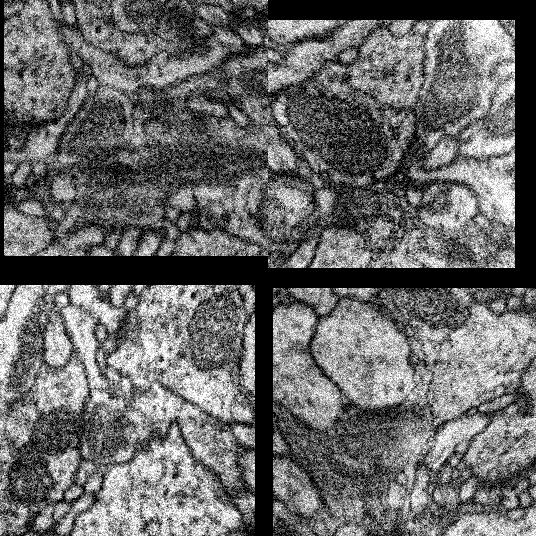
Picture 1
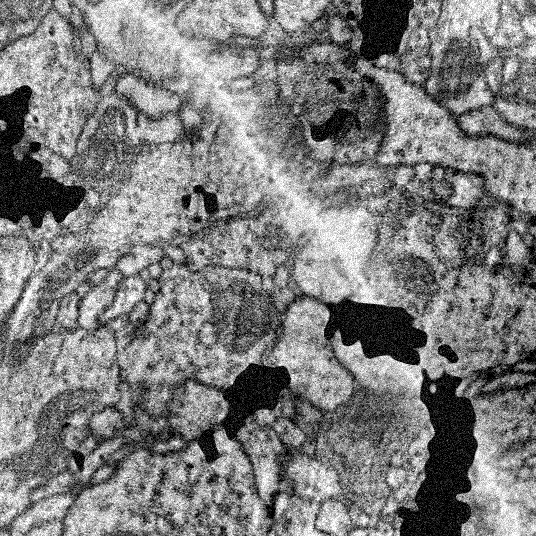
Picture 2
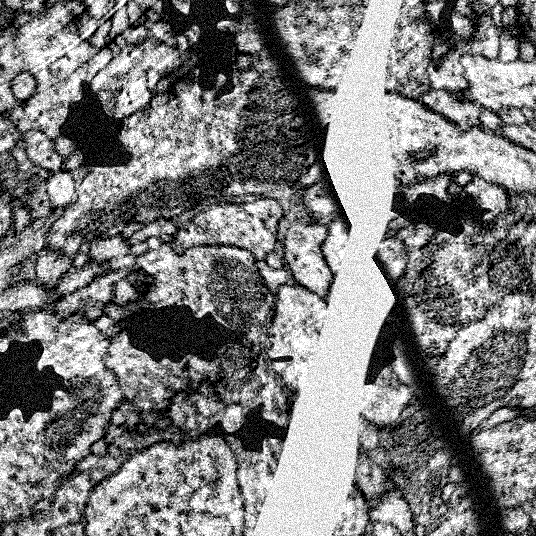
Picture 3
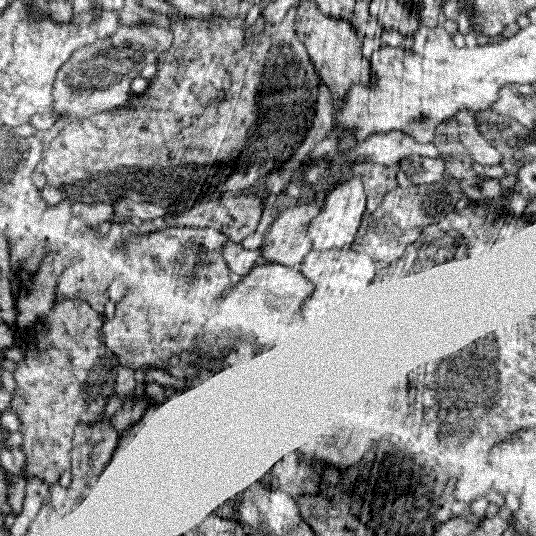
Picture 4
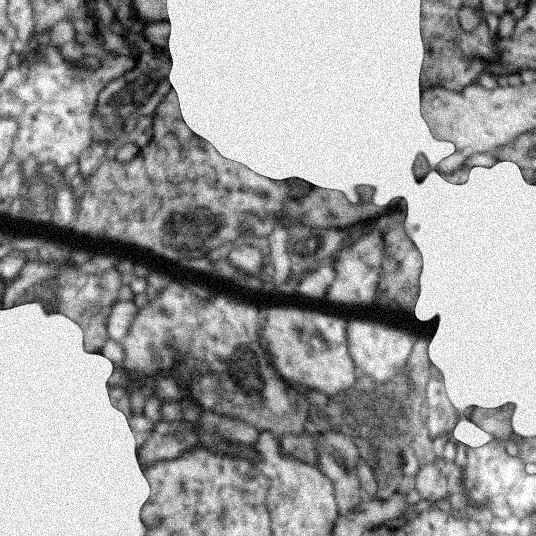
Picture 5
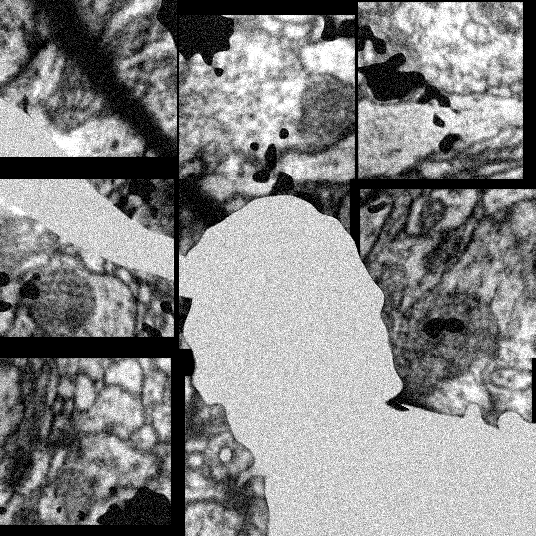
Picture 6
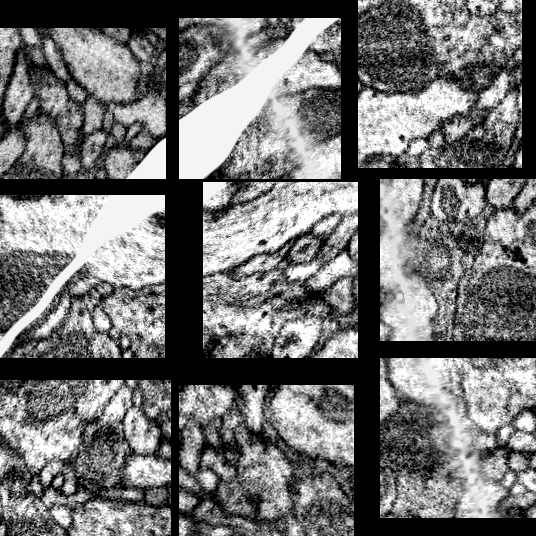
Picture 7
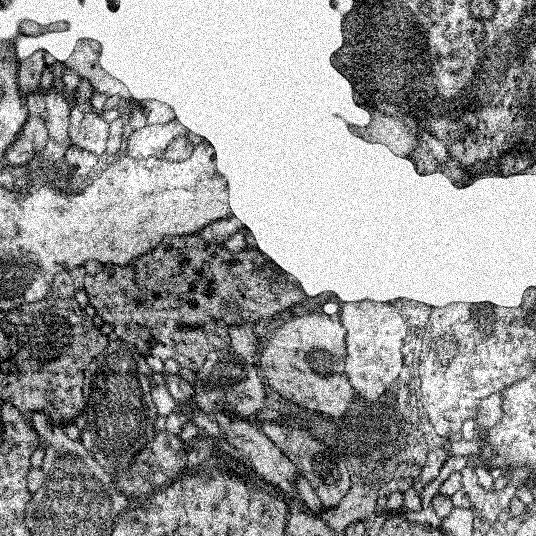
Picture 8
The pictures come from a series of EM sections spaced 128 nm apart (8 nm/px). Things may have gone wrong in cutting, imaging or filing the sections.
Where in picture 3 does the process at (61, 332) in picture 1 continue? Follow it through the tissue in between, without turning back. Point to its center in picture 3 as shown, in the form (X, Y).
(51, 267)

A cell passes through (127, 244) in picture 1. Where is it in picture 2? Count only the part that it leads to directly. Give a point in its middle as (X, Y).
(142, 257)

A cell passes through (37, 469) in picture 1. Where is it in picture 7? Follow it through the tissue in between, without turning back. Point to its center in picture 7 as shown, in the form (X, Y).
(142, 471)

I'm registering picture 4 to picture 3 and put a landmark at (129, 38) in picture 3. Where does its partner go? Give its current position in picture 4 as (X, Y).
(118, 33)

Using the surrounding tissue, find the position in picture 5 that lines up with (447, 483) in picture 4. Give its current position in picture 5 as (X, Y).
(414, 424)

